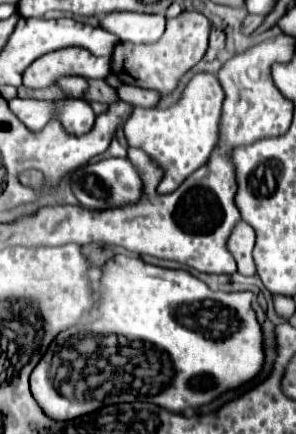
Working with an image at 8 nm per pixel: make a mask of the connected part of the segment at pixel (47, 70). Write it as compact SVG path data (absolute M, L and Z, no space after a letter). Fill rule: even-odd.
M60 48L38 60L24 70L24 86L48 88L62 76L106 78L110 74L110 56L96 58L84 48Z

